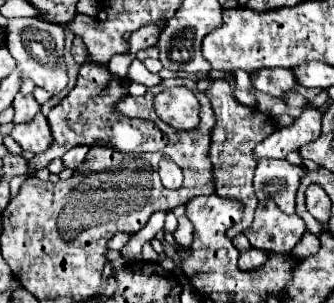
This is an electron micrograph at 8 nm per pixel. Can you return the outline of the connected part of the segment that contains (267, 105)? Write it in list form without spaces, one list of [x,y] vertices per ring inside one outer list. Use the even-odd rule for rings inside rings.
[[[254,88],[254,95],[256,95],[256,105],[259,111],[262,111],[269,117],[276,117],[278,114],[289,114],[294,118],[301,115],[304,107],[289,107],[281,99],[272,97],[268,94],[262,93]]]

